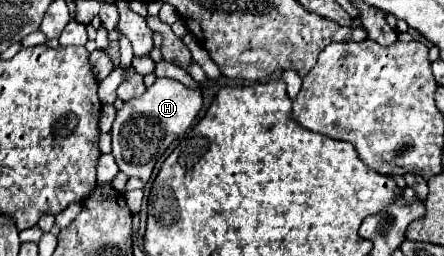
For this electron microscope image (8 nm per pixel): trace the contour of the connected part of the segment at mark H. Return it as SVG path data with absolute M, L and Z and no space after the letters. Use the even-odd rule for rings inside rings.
M157 77L151 87L145 89L141 97L133 97L123 103L113 121L111 137L113 137L113 157L119 169L129 177L139 177L143 183L149 181L157 159L165 153L165 149L185 133L197 113L203 107L203 97L199 89L189 89L175 79Z

